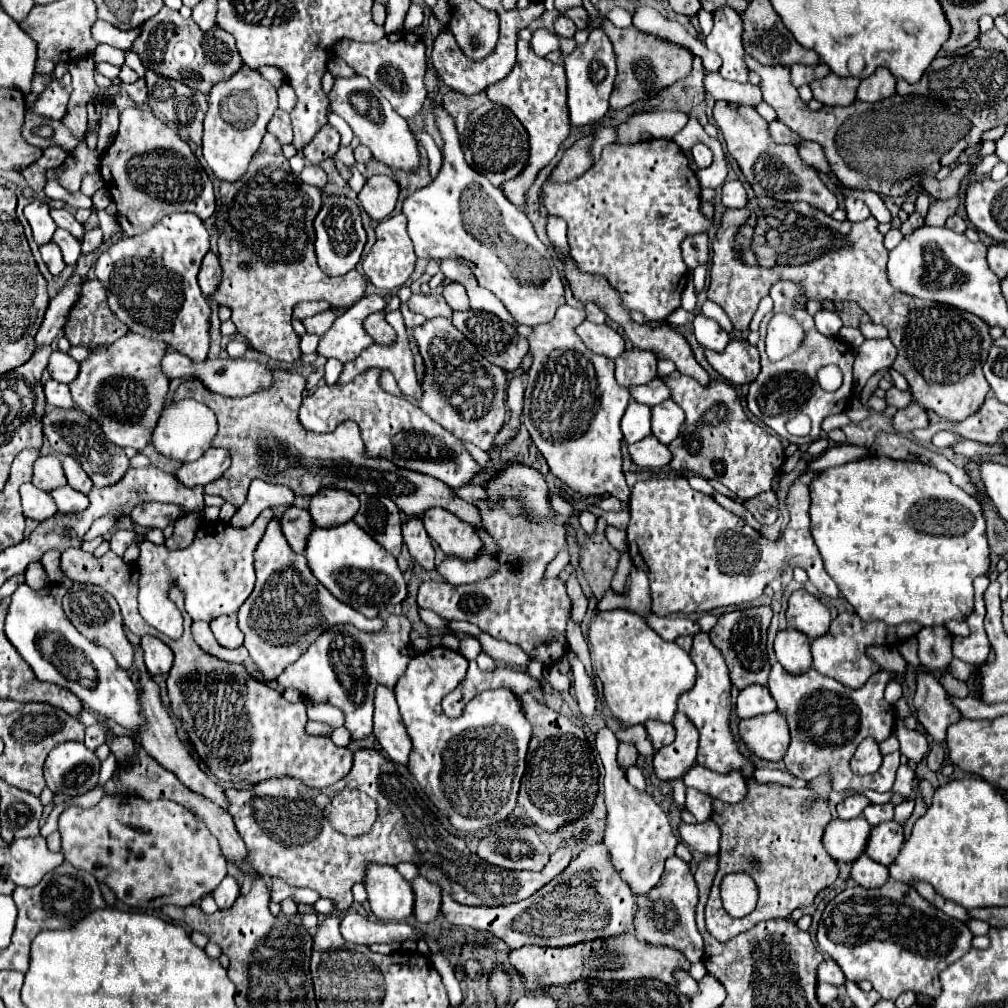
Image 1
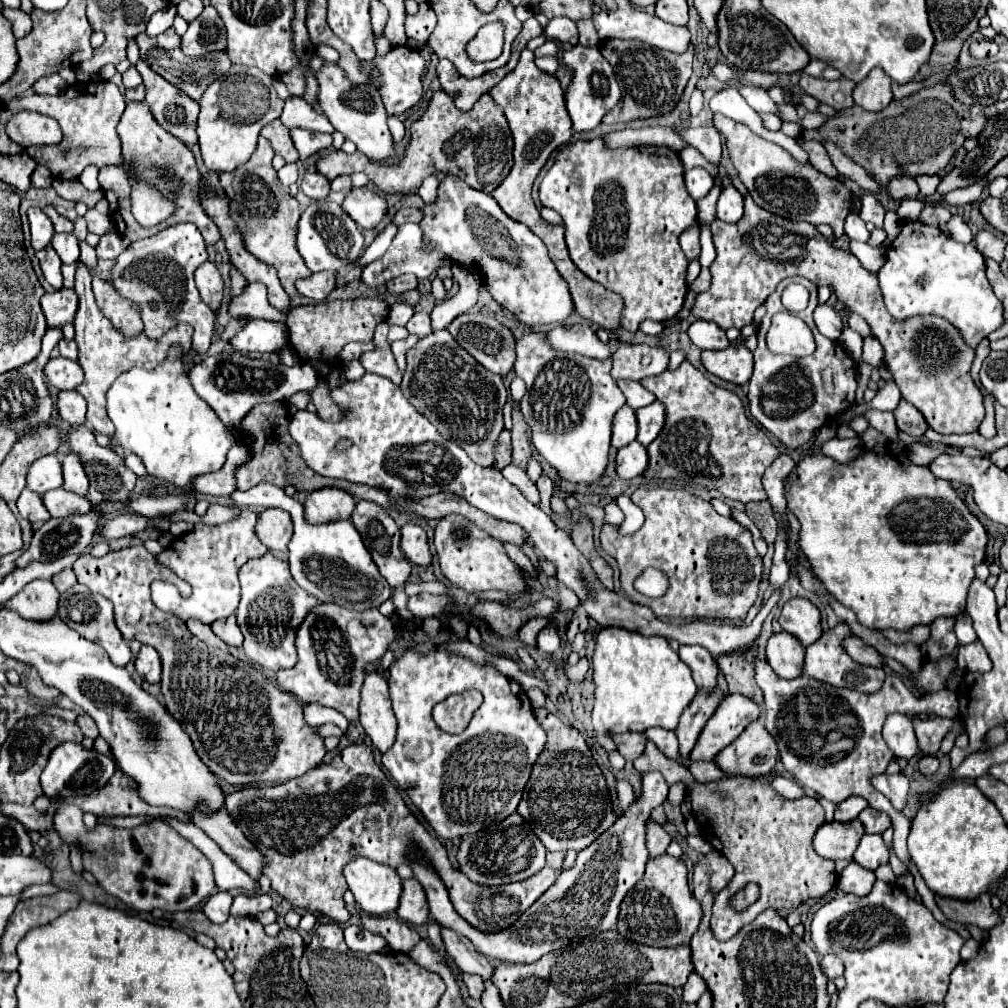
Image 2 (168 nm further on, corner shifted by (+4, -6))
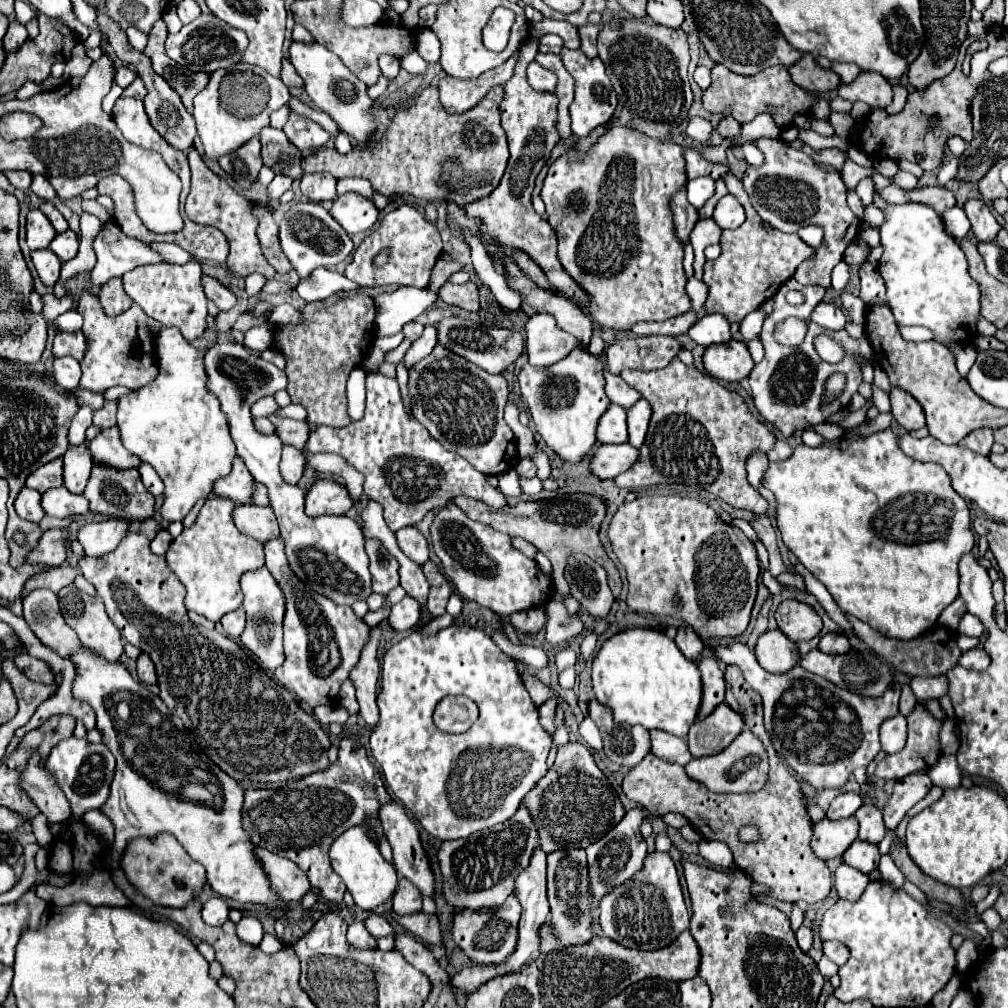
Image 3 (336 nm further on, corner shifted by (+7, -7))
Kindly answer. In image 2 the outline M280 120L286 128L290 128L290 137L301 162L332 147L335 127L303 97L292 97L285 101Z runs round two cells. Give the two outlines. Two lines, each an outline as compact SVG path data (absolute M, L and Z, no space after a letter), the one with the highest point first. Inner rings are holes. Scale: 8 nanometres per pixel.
M292 97L285 101L280 120L286 128L290 129L306 128L306 130L328 134L335 131L335 127L329 122L329 119L319 110L314 110L303 97Z
M295 127L290 129L290 137L301 162L313 154L332 147L332 134L328 133Z

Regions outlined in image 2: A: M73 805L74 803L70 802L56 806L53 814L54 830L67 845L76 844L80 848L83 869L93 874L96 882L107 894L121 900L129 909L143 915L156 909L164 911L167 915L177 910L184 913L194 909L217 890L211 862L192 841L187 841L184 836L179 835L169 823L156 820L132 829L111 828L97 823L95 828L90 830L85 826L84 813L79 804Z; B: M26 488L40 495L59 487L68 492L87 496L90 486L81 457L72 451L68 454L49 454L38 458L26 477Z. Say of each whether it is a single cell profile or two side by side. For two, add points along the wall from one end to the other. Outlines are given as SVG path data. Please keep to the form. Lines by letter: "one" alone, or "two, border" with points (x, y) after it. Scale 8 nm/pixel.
A: one
B: two, border (61, 456), (61, 472), (62, 487)

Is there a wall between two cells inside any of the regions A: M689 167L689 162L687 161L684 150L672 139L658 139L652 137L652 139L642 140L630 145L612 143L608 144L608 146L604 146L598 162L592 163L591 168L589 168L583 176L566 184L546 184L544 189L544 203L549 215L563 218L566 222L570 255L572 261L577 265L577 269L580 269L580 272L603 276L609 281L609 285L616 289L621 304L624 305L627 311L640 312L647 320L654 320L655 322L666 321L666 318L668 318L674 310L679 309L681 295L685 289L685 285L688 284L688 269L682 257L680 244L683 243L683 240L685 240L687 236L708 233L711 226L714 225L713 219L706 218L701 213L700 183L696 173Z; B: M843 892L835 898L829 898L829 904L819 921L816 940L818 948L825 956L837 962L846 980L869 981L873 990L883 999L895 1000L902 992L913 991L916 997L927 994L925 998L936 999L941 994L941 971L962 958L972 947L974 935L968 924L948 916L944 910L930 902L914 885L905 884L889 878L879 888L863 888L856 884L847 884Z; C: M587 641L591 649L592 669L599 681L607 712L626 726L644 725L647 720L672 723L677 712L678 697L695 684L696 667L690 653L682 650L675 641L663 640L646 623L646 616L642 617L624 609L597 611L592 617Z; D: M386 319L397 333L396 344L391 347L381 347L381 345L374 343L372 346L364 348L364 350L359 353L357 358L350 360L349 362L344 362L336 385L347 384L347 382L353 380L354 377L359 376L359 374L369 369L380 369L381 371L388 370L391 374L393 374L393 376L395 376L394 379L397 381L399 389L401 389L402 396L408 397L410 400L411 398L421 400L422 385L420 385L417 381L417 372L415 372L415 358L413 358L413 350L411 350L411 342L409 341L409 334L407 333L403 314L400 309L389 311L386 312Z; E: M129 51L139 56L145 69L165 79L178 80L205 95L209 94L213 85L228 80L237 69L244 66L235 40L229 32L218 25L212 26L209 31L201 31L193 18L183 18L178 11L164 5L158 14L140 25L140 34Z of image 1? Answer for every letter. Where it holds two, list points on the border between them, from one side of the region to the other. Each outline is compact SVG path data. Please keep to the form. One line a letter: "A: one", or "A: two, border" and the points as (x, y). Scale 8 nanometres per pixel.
A: one
B: one
C: one
D: one
E: one

